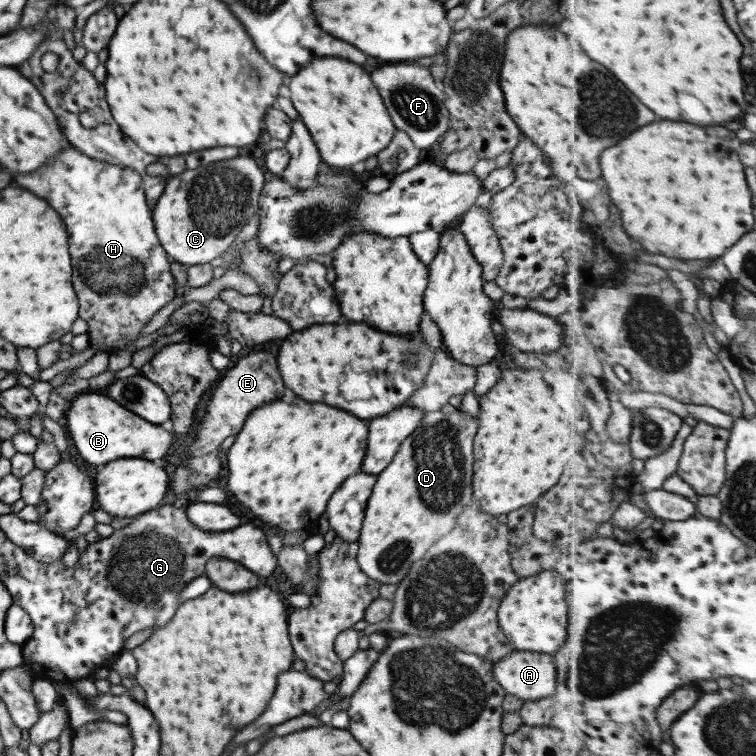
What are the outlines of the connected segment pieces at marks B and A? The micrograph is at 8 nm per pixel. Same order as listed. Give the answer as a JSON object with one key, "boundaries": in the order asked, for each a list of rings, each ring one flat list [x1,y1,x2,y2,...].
{"boundaries":[[[83,392,67,403,64,425,77,454,87,464,107,464,115,459,145,458,165,463,167,450,174,442,172,434,123,408,107,395]],[[511,652,493,662,491,672,505,694,512,694,522,701,550,697,555,690,556,668,547,654]]]}

